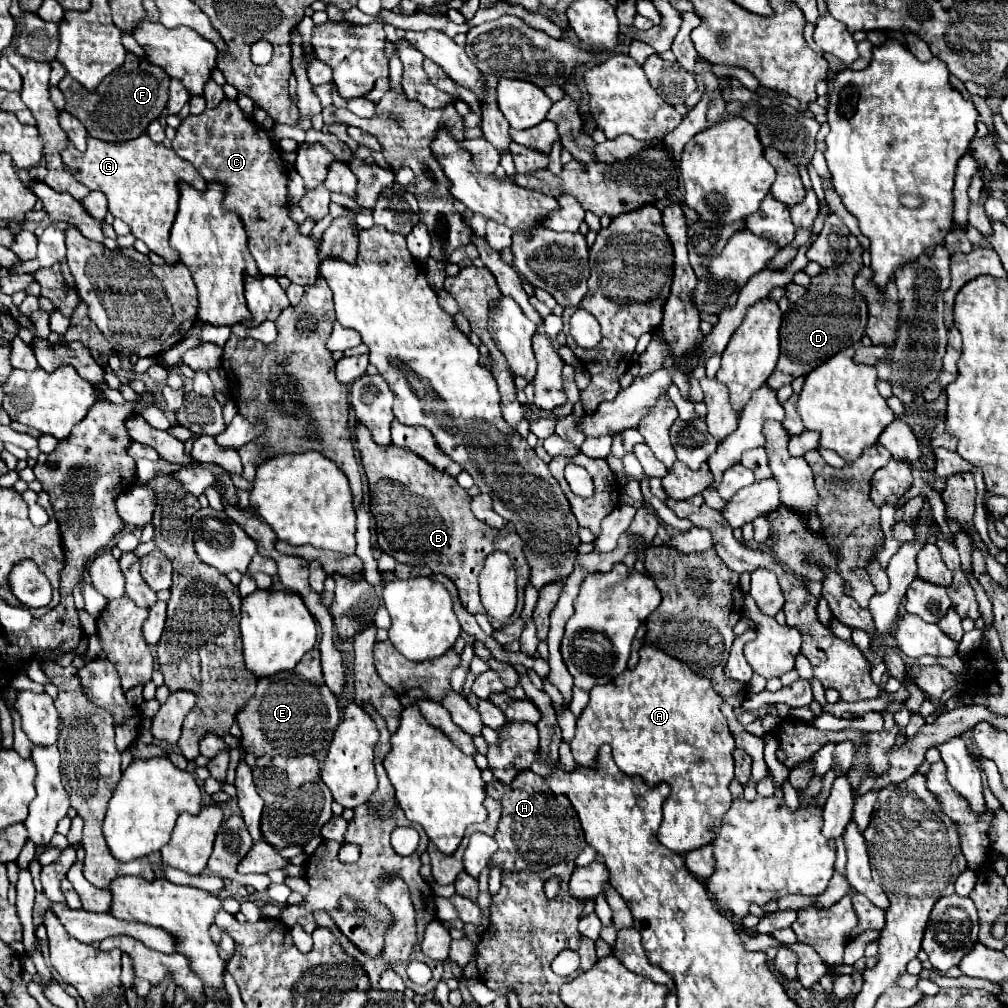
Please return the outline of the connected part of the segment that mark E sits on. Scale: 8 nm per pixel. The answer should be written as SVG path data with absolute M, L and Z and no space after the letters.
M312 649L294 671L280 671L272 677L258 679L254 697L236 713L242 731L242 747L256 757L262 755L312 755L328 747L334 729L340 723L338 699L332 695L322 677L320 651Z

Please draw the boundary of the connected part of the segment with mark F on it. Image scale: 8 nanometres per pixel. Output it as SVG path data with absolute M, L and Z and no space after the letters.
M128 53L124 65L108 75L108 79L104 79L94 93L80 87L80 83L76 83L70 75L66 75L58 87L66 97L66 111L86 127L90 137L108 143L120 143L140 137L146 133L148 125L162 115L168 101L168 85L170 77L160 71L160 67Z

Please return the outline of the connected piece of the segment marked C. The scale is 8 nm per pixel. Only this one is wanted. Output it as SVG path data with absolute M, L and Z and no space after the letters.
M224 99L218 107L206 109L202 115L188 115L176 131L176 139L172 141L172 149L178 157L192 163L198 173L208 183L220 183L226 187L224 193L224 211L232 211L240 217L244 231L248 235L248 249L260 269L262 275L272 277L288 277L298 285L310 285L318 277L318 247L320 241L304 237L298 233L298 225L288 215L288 199L286 199L286 167L280 157L280 149L272 143L264 129L260 129L254 121L246 119L240 111L238 103Z

